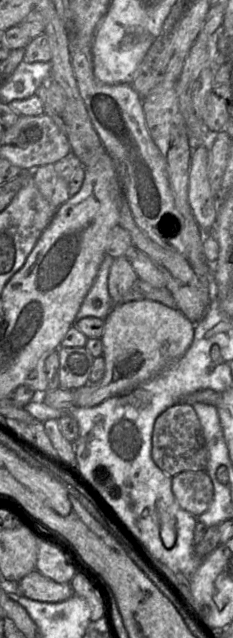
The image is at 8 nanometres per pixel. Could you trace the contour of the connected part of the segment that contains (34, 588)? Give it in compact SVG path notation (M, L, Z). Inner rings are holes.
M36 570L22 578L17 585L23 596L40 602L62 602L75 594L70 583L57 583Z

